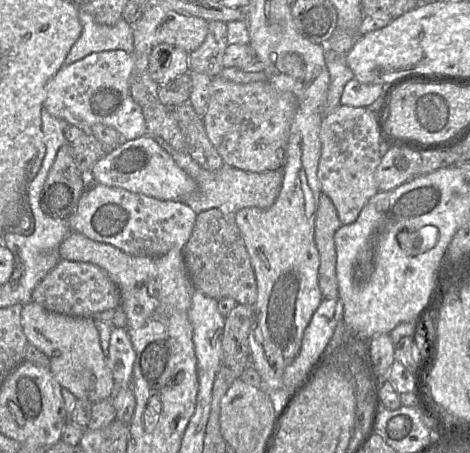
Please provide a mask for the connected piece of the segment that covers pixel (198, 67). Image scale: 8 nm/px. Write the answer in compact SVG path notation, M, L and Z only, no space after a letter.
M210 22L208 33L200 48L189 55L189 70L216 77L224 69L223 58L228 47L227 23Z

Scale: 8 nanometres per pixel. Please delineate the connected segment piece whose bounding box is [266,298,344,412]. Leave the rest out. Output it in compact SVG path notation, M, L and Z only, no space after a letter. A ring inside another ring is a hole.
M339 298L322 300L304 332L298 355L284 370L282 386L277 390L266 390L275 412L310 367L323 356L336 328L342 322L343 310L343 303Z

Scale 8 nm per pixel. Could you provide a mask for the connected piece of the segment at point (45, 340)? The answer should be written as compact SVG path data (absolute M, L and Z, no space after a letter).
M30 302L23 307L21 323L28 343L49 358L49 369L62 388L69 390L76 399L96 403L111 399L115 395L115 384L107 359L103 353L96 323L91 318L79 318L49 311L41 305Z

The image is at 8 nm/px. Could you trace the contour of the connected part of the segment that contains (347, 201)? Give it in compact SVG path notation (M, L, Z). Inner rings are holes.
M340 105L335 111L326 114L320 127L321 157L318 166L318 180L323 194L334 204L342 225L350 225L359 217L365 205L379 192L375 172L381 162L378 127L375 114L367 108Z

